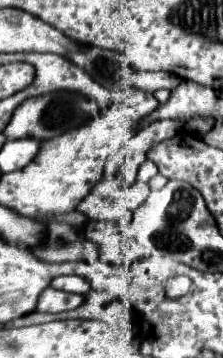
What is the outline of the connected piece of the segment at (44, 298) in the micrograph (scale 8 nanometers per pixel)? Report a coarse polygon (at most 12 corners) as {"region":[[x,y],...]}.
{"region":[[46,288],[36,310],[66,312],[84,302],[82,294]]}

